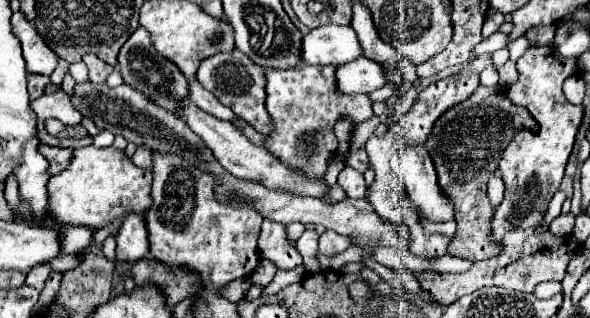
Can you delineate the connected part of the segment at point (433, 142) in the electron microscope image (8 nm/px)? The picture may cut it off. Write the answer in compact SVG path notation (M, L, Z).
M478 86L470 98L448 108L434 124L426 148L436 164L442 194L454 202L454 220L458 224L456 236L448 244L450 256L478 262L494 256L502 248L502 244L492 242L490 236L490 214L494 208L486 196L486 182L498 168L502 150L522 126L534 128L534 118L524 110L518 110L518 106L510 106L510 102L502 98L502 88L498 86Z

